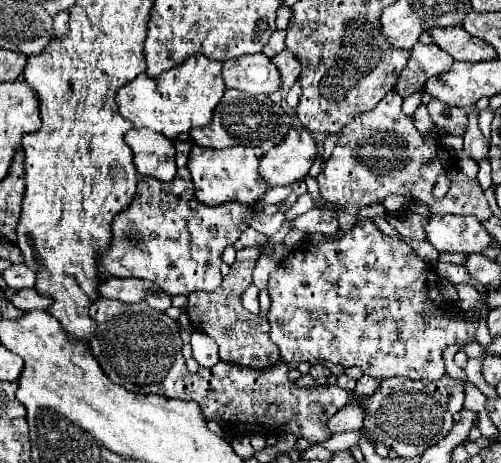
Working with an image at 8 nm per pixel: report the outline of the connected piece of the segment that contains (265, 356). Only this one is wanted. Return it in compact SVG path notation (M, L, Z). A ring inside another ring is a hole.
M245 248L237 252L235 262L231 264L229 274L223 278L223 284L215 292L191 292L189 294L189 304L187 304L187 314L191 318L191 326L199 332L209 334L217 346L219 346L219 356L223 362L245 366L245 368L255 368L255 370L265 370L269 366L275 366L281 362L279 348L271 342L269 338L269 324L263 316L255 316L247 312L241 306L241 294L243 290L251 284L251 274L261 256L261 248Z

